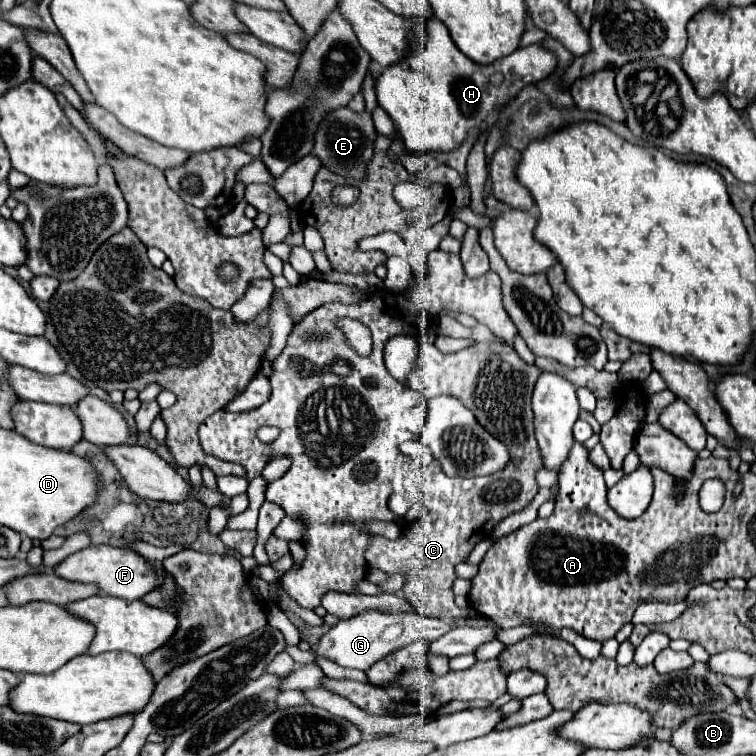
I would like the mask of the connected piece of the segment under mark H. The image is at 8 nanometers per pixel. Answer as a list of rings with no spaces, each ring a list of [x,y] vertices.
[[[411,18],[411,22],[417,38],[407,56],[385,68],[375,82],[379,106],[395,122],[409,152],[427,154],[433,150],[449,152],[457,148],[465,140],[467,130],[479,126],[487,114],[499,112],[523,86],[543,80],[557,68],[555,54],[539,44],[519,48],[513,54],[495,60],[495,64],[471,64],[471,60],[467,60],[453,44],[449,30],[441,20]]]

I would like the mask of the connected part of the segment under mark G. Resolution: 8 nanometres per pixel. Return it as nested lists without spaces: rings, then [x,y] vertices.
[[[363,612],[363,616],[355,616],[355,620],[341,620],[337,622],[315,646],[313,654],[327,658],[343,668],[355,670],[369,670],[379,660],[387,658],[391,652],[409,646],[415,640],[437,640],[439,636],[447,634],[451,626],[447,620],[439,618],[425,618],[419,614],[383,614],[383,612]]]

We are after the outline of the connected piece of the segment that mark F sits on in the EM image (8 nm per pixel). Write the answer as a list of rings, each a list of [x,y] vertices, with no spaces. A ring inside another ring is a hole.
[[[87,546],[81,552],[75,552],[71,556],[67,556],[63,562],[59,562],[53,568],[53,574],[69,580],[69,582],[81,582],[81,584],[95,584],[99,588],[99,592],[105,592],[109,596],[117,596],[117,598],[125,598],[125,600],[139,600],[143,594],[147,594],[149,590],[153,590],[155,586],[159,586],[159,578],[155,574],[155,570],[151,568],[151,564],[141,558],[139,554],[135,554],[133,550],[127,548],[115,548],[115,546]]]

